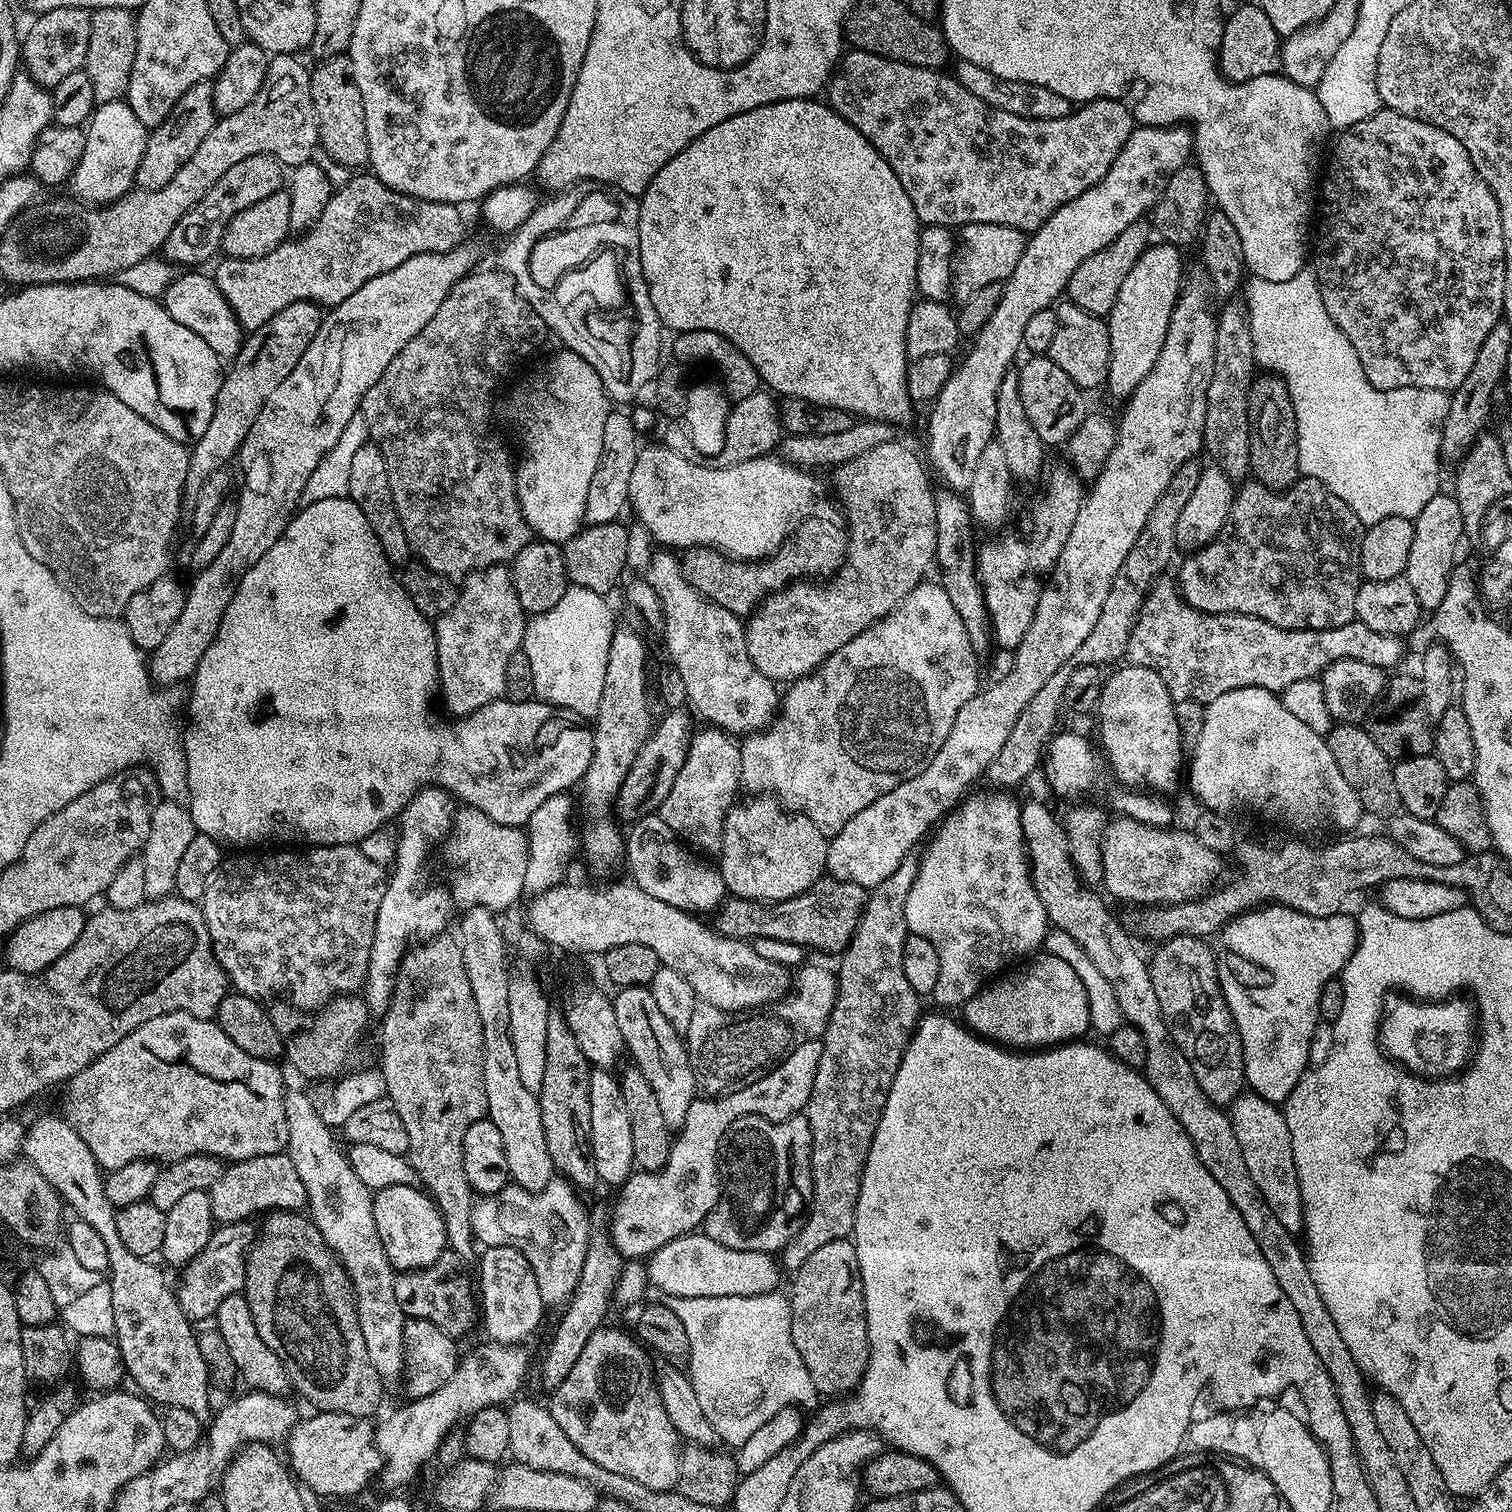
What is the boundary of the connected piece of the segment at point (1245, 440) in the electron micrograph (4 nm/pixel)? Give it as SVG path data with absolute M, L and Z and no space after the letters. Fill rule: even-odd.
M1233 298L1223 305L1224 309L1218 312L1216 316L1216 341L1214 342L1214 374L1210 378L1210 386L1206 390L1206 422L1204 423L1204 447L1205 453L1212 454L1211 459L1219 464L1224 469L1226 475L1233 482L1240 482L1251 473L1250 466L1250 422L1248 421L1248 395L1250 394L1250 386L1252 385L1254 377L1258 372L1258 365L1254 358L1254 338L1250 334L1250 322L1248 321L1248 309L1239 299Z

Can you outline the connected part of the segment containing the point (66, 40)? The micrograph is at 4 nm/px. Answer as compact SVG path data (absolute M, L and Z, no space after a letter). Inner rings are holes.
M62 6L58 10L39 13L33 20L36 21L20 40L22 68L30 78L34 78L34 82L38 82L38 86L51 90L69 74L74 74L74 70L83 68L86 49L90 47L92 12L86 8Z

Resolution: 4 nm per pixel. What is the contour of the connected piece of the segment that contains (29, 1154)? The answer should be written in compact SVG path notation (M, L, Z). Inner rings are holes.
M63 1115L40 1116L32 1125L27 1125L22 1156L50 1182L61 1201L76 1211L75 1219L94 1226L95 1233L106 1242L106 1283L114 1306L114 1339L122 1354L127 1379L136 1383L135 1391L153 1405L182 1406L182 1410L190 1410L201 1422L211 1421L214 1407L208 1397L210 1365L202 1354L197 1333L192 1333L193 1321L176 1300L173 1285L168 1285L167 1278L160 1273L161 1265L130 1254L122 1238L118 1238L117 1209L106 1198L105 1173L94 1154L90 1154L90 1146L82 1142L78 1130L74 1130Z

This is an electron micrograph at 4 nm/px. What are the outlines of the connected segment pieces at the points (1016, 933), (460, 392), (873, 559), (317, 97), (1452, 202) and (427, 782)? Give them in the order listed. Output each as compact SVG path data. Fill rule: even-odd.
M987 791L988 792L982 793L981 796L969 795L967 799L957 804L956 807L940 821L938 827L931 833L930 839L927 841L927 844L929 844L928 849L924 852L924 857L919 857L916 866L916 877L914 878L912 889L910 890L910 894L906 894L905 918L909 933L921 935L922 938L926 938L938 952L938 970L940 973L938 974L938 980L936 981L930 996L932 1000L936 999L937 1002L941 1004L937 1005L944 1010L959 1009L975 992L980 991L982 982L995 977L997 973L1001 971L999 968L1002 967L1003 964L1010 963L1015 956L1025 955L1024 957L1027 957L1029 954L1035 953L1037 949L1043 945L1044 935L1050 931L1048 915L1042 906L1042 902L1038 898L1038 894L1034 890L1034 886L1032 885L1032 874L1029 865L1026 863L1024 836L1020 833L1021 805L1018 803L1018 800L1016 804L1015 798L1007 791Z
M473 270L461 278L450 290L450 294L442 298L442 306L438 306L434 318L430 318L426 327L419 334L414 334L414 338L410 338L410 342L406 342L402 350L398 350L394 362L386 366L386 374L382 374L382 378L378 378L378 382L374 382L370 390L366 390L360 403L359 415L363 416L368 427L368 440L376 444L378 450L382 450L382 458L386 458L386 474L390 474L390 494L394 498L398 518L402 521L402 530L406 530L406 542L410 546L412 556L439 576L449 578L463 578L480 568L489 568L495 564L507 565L518 554L518 550L522 550L534 539L533 530L526 522L518 502L514 460L508 457L503 442L496 440L495 434L492 433L492 395L495 394L496 387L503 382L504 375L543 342L546 329L542 318L532 309L530 302L526 302L512 277L503 270L495 271Z
M896 438L892 441L882 442L881 445L874 446L872 450L868 450L853 460L846 461L835 469L836 488L840 491L840 500L844 503L845 510L848 511L846 524L850 529L848 554L839 572L835 573L827 582L813 582L811 579L801 578L789 584L787 588L782 588L778 592L773 592L765 596L760 601L756 611L747 617L744 637L746 638L746 650L750 654L750 662L754 662L754 666L761 674L766 678L770 678L773 682L781 682L780 680L795 682L801 680L804 676L809 676L810 673L824 663L826 658L830 658L830 654L834 654L846 642L850 642L855 636L862 634L867 628L877 624L883 616L889 616L902 602L902 598L906 598L910 594L910 590L917 588L925 579L924 571L928 567L930 569L933 567L934 557L936 555L936 519L934 518L936 497L934 495L934 487L932 488L928 482L929 473L926 471L925 461L921 457L920 461L906 445L900 444L900 442Z
M347 54L319 61L310 72L310 94L314 114L320 127L319 147L334 162L353 170L368 164L366 114L362 110L362 94L352 77L352 63Z
M1381 110L1341 131L1337 136L1340 137L1333 148L1331 145L1330 155L1327 157L1328 173L1325 176L1323 173L1322 187L1318 192L1318 213L1320 212L1321 220L1318 220L1318 235L1314 240L1314 271L1316 285L1322 294L1322 306L1326 306L1326 314L1330 314L1342 334L1350 338L1350 346L1354 346L1354 354L1358 354L1358 362L1362 362L1366 378L1378 390L1385 392L1399 388L1429 388L1451 393L1452 389L1462 386L1466 373L1474 367L1474 358L1477 357L1482 342L1486 342L1486 334L1490 334L1490 330L1501 323L1504 314L1504 235L1498 202L1490 186L1478 174L1474 162L1470 162L1466 146L1462 146L1458 138L1446 134L1438 126L1427 124L1425 120Z
M347 496L322 498L322 502L303 505L293 515L292 521L288 523L286 530L278 538L278 542L274 542L274 546L270 546L270 550L266 550L266 554L262 554L262 558L258 558L258 562L254 562L254 566L250 566L250 570L246 570L234 598L230 598L230 606L226 606L226 614L222 614L222 626L218 626L218 634L214 638L214 642L210 642L206 654L202 654L202 662L198 662L196 673L190 677L192 696L190 692L186 700L186 727L184 728L184 757L188 767L186 807L193 818L193 824L199 835L214 838L216 843L221 846L227 846L227 844L268 844L264 846L359 845L360 840L366 838L366 834L378 830L383 824L395 821L401 810L415 798L416 793L429 786L445 788L461 805L482 810L482 814L486 814L486 818L490 818L502 826L518 828L527 825L530 814L534 814L534 810L538 810L538 806L542 806L542 802L546 802L548 798L554 798L554 794L572 790L575 784L577 787L583 781L586 770L590 766L590 758L594 754L594 738L592 737L589 721L582 719L577 712L572 712L568 708L555 708L553 704L545 704L535 698L526 702L514 702L507 698L501 698L474 710L468 716L453 719L451 722L447 719L444 719L445 721L439 720L432 713L432 699L434 701L437 699L440 682L436 630L433 621L426 619L418 610L418 606L414 606L414 602L406 594L403 583L398 579L397 573L395 576L392 572L395 572L393 565L389 564L386 554L382 554L382 546L378 546L378 538L374 538L374 530L370 530L370 522L366 522L366 514L362 514L362 510L358 510L356 503L349 500Z

